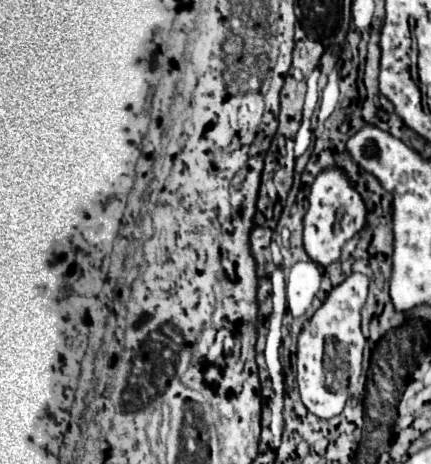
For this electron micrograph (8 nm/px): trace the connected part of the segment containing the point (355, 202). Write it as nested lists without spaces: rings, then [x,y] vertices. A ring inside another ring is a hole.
[[[326,168],[326,172],[320,172],[310,188],[308,202],[310,206],[304,216],[304,248],[316,264],[328,266],[340,256],[340,248],[364,228],[368,210],[342,168]]]

